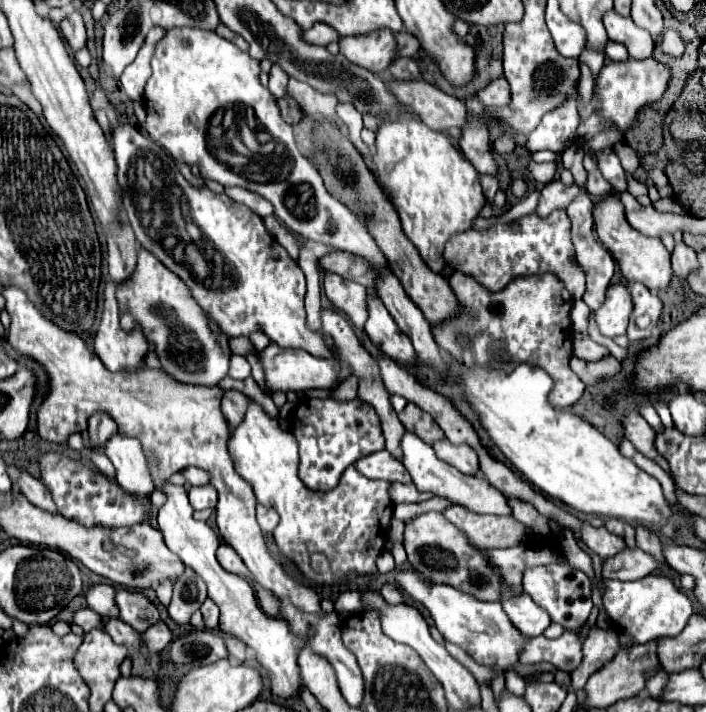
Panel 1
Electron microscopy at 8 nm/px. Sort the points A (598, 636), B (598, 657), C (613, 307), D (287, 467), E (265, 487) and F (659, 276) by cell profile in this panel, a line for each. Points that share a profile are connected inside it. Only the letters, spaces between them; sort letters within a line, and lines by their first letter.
A B
C
D E
F

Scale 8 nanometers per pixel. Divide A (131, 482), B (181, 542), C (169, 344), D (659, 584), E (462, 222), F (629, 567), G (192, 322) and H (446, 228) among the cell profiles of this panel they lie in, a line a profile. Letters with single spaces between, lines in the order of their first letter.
A
B
C G
D
E H
F

